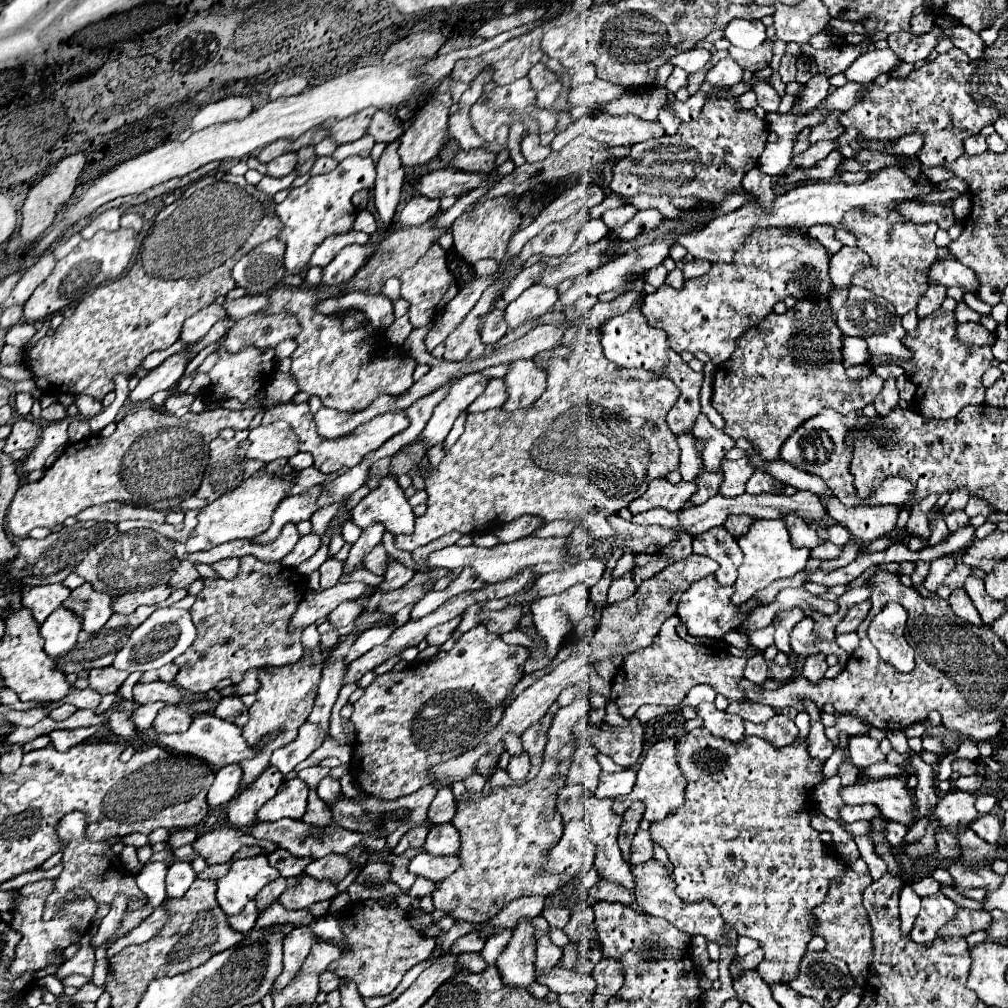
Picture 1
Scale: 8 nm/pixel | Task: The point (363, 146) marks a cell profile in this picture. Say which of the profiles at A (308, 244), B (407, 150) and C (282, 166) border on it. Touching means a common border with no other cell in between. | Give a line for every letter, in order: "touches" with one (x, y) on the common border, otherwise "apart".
A: touches (354, 155)
B: apart
C: apart

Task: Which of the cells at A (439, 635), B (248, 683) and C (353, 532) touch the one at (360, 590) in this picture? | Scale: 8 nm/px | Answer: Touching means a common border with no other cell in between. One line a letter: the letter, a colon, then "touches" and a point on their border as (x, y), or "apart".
A: apart
B: apart
C: apart

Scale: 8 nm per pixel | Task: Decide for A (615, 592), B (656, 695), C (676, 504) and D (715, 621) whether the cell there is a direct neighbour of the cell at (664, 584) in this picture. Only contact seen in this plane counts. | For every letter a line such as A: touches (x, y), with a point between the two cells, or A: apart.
A: touches (625, 599)
B: touches (655, 635)
C: apart
D: touches (688, 588)

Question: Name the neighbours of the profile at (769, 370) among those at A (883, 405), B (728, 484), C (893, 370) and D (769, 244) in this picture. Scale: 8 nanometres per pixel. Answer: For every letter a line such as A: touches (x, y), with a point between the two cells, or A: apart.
A: touches (878, 392)
B: touches (745, 438)
C: touches (878, 376)
D: touches (742, 334)

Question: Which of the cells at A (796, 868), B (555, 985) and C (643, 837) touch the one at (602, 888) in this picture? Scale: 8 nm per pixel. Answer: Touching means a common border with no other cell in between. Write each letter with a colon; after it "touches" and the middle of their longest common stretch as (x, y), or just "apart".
A: touches (697, 902)
B: apart
C: touches (642, 863)

